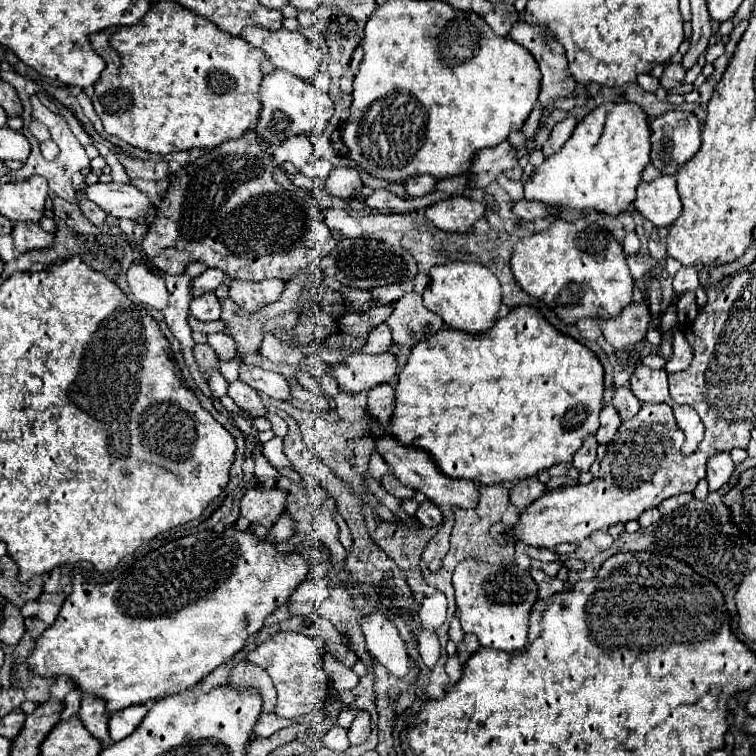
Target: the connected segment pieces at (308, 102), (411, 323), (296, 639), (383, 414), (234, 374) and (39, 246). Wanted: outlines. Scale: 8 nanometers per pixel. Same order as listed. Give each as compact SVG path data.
M272 70L264 76L258 98L262 102L260 120L256 124L256 132L262 138L262 142L274 146L276 142L288 138L288 134L318 134L322 132L332 114L334 114L334 100L328 98L328 92L318 90L312 82L306 82L302 78L296 78L294 74L286 70Z
M404 294L396 306L392 316L386 320L386 324L392 330L392 340L400 346L412 348L414 344L428 340L434 336L442 326L442 318L438 314L430 312L422 304L420 294Z
M276 632L270 640L262 642L254 652L250 652L246 660L264 668L270 674L278 692L278 704L274 714L288 720L298 720L324 704L330 682L324 672L322 644L318 640L294 632Z
M380 384L368 392L368 414L382 424L390 424L394 410L394 390L390 384Z
M240 358L230 360L230 362L222 362L222 364L220 364L220 372L224 374L226 380L238 378L238 368L240 368Z
M20 222L12 230L14 246L18 252L30 252L30 250L44 250L54 244L54 236L44 232L40 226L34 226L30 222Z

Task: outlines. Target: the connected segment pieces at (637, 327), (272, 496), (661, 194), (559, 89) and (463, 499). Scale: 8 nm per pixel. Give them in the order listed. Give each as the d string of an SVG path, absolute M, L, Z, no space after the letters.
M630 302L624 312L616 318L598 320L606 342L612 348L624 348L632 344L640 344L646 340L646 332L650 326L648 302Z
M254 486L240 500L240 516L246 518L252 526L270 528L284 512L284 504L286 504L284 490L280 488L258 490Z
M662 174L652 182L640 182L634 208L656 228L670 226L682 212L674 176Z
M518 20L510 30L510 38L524 46L538 62L542 72L542 106L554 104L558 98L564 98L570 90L576 88L576 82L570 78L570 74L566 74L566 56L562 44L548 34L546 26L534 26Z
M386 434L376 440L376 452L384 458L386 464L392 466L394 476L408 488L422 492L428 496L428 500L436 506L458 506L458 508L476 508L478 506L478 490L474 488L474 482L458 482L454 478L446 478L444 474L438 474L438 468L432 464L432 458L410 446L402 446L392 434Z

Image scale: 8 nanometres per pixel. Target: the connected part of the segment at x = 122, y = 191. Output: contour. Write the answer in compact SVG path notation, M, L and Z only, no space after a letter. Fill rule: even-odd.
M116 182L88 184L86 198L98 204L108 216L114 218L138 220L154 212L148 194L140 192L134 184L116 184Z

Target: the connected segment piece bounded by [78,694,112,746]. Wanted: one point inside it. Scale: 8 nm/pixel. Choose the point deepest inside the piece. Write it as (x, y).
(91, 713)

